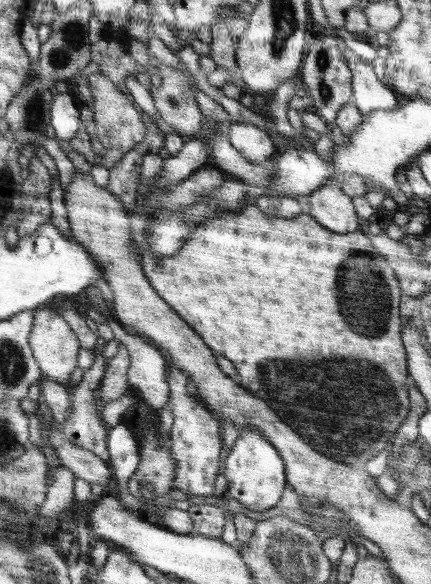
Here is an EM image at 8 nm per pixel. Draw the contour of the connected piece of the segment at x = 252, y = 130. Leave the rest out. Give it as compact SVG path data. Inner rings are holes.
M232 123L226 132L231 145L250 163L264 163L276 155L267 132L252 124Z

